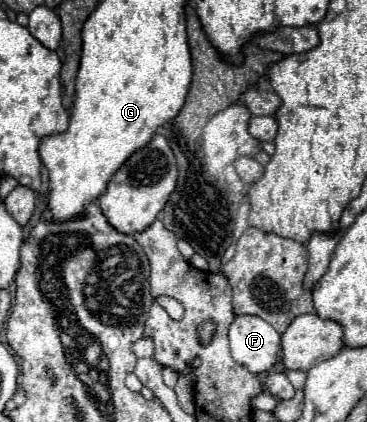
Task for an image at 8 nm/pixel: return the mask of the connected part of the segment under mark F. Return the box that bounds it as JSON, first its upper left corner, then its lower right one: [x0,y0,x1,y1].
[228,315,280,373]

